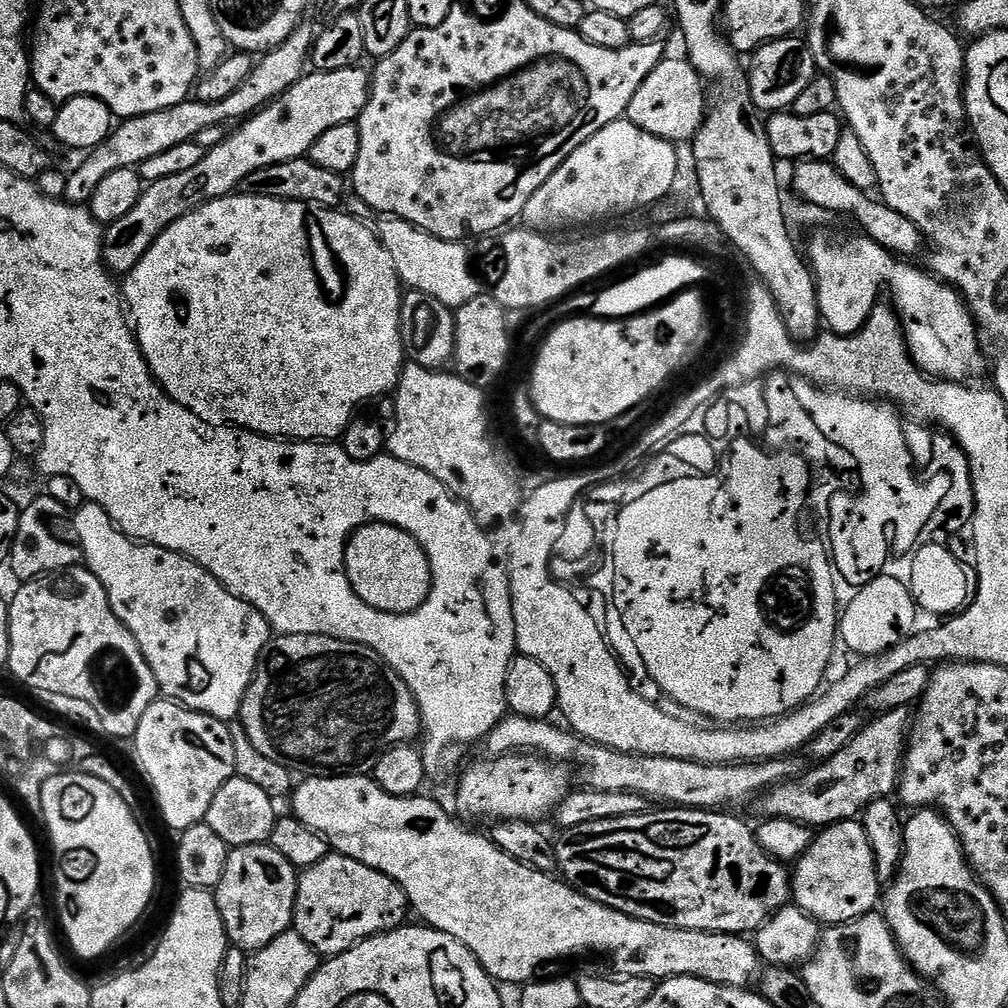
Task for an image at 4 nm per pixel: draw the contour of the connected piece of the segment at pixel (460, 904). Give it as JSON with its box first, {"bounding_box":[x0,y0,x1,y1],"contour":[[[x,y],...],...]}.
{"bounding_box":[291,774,762,988],"contour":[[[368,774],[308,776],[301,780],[304,781],[292,792],[291,815],[323,836],[339,855],[354,858],[398,882],[411,911],[417,912],[427,927],[436,928],[462,942],[462,946],[474,954],[493,981],[501,985],[523,986],[537,975],[535,972],[543,964],[572,956],[575,952],[605,952],[609,962],[616,967],[617,977],[644,976],[653,982],[689,976],[727,988],[748,988],[751,980],[753,983],[761,971],[762,961],[751,939],[725,932],[658,926],[654,922],[622,914],[610,906],[602,906],[577,892],[563,879],[551,880],[553,877],[547,872],[514,862],[514,858],[498,850],[487,835],[479,836],[468,828],[460,828],[461,821],[451,811],[448,813],[438,801],[425,794],[395,796],[382,791]]]}

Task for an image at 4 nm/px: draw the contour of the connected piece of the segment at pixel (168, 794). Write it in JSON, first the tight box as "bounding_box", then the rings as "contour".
{"bounding_box":[131,698,237,834],"contour":[[[158,698],[142,714],[138,722],[138,730],[131,741],[132,748],[136,751],[136,764],[160,807],[160,816],[168,828],[173,828],[176,834],[185,832],[190,826],[205,823],[208,819],[210,802],[214,802],[214,794],[222,790],[226,781],[237,775],[236,744],[232,741],[232,732],[225,721],[195,712],[177,704],[175,700]]]}

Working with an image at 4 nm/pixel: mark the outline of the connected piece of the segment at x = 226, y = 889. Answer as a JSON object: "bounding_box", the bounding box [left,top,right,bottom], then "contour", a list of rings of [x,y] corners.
{"bounding_box":[214,843,297,954],"contour":[[[271,843],[232,848],[222,882],[214,890],[218,914],[224,923],[229,945],[251,954],[289,931],[293,927],[292,915],[296,909],[297,879],[297,868],[286,862],[286,858],[282,858]]]}

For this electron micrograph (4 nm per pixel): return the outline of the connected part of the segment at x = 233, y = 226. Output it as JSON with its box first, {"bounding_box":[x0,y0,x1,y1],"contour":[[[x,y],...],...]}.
{"bounding_box":[122,194,406,442],"contour":[[[255,194],[223,196],[221,200],[211,200],[178,218],[178,222],[174,222],[174,226],[170,226],[154,241],[138,266],[134,266],[134,270],[130,270],[122,280],[122,303],[126,315],[152,376],[166,395],[207,424],[245,428],[260,436],[293,442],[335,441],[343,436],[357,409],[369,402],[379,401],[376,399],[387,392],[388,395],[395,393],[396,383],[400,381],[406,363],[400,333],[401,299],[402,285],[394,270],[394,258],[390,258],[379,236],[369,225],[354,219],[344,210]]]}

